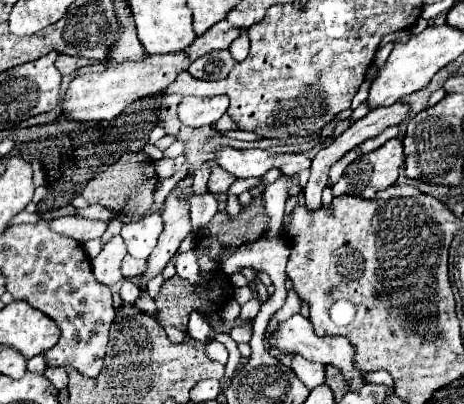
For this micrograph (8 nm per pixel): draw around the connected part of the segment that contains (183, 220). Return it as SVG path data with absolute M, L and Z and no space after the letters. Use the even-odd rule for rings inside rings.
M192 175L184 177L178 187L168 195L166 199L166 209L162 213L166 225L164 231L158 239L158 245L154 247L152 255L148 257L148 265L144 269L144 273L140 275L140 291L146 291L146 285L152 277L160 275L166 267L166 263L172 259L172 255L178 251L180 243L184 241L184 237L188 233L192 233L192 225L190 225L190 213L188 213L188 197L186 199L178 199L176 191L188 191L188 195L192 193Z

